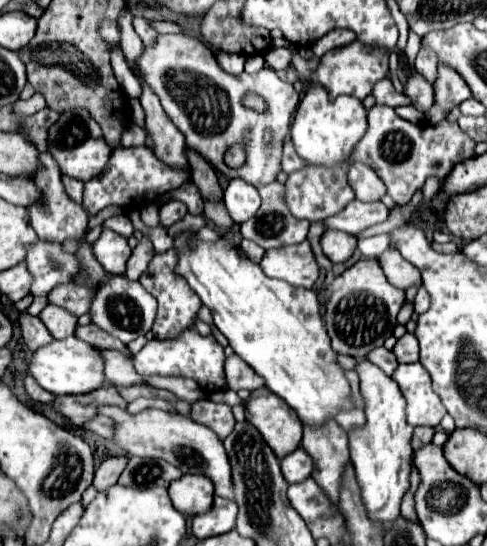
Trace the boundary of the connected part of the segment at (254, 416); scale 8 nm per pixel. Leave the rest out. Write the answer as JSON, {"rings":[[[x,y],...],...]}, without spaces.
{"rings":[[[258,388],[250,392],[250,398],[244,402],[244,406],[246,420],[256,426],[278,458],[298,448],[302,440],[302,422],[290,412],[290,408],[286,408],[282,398],[268,388]]]}

